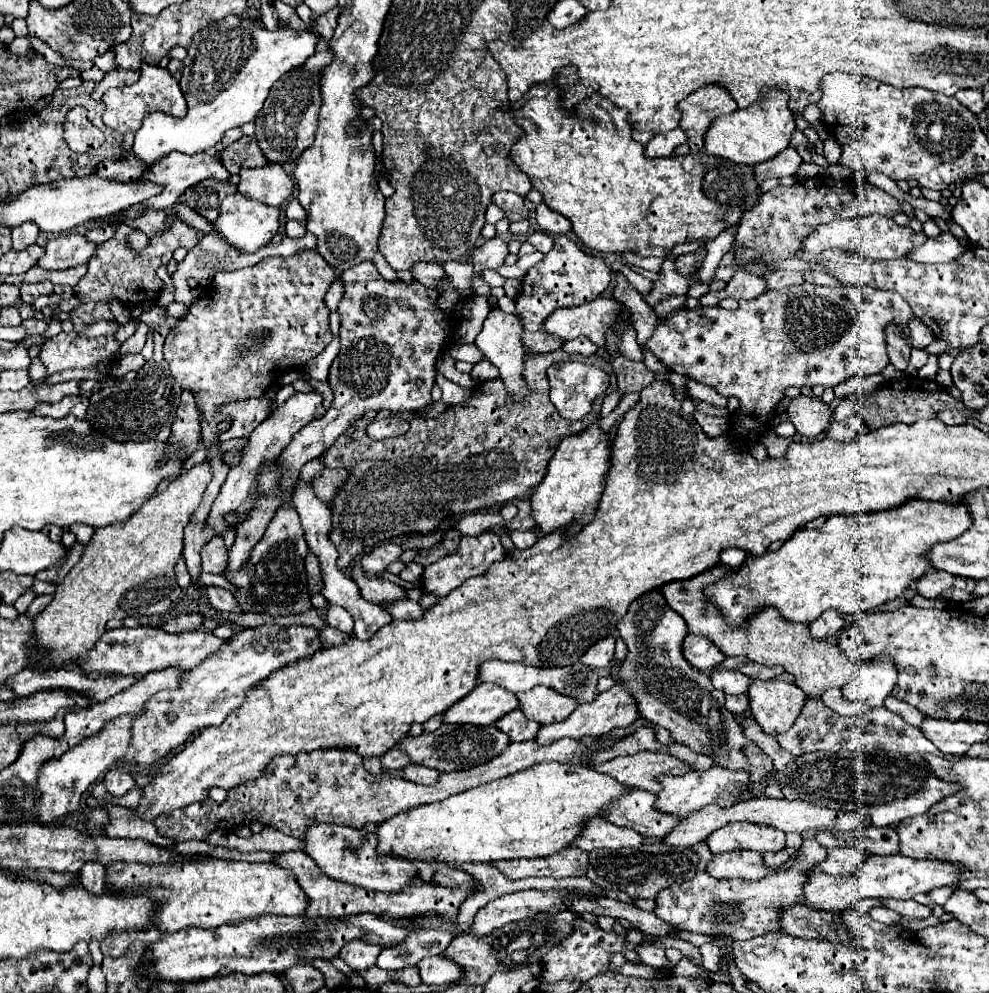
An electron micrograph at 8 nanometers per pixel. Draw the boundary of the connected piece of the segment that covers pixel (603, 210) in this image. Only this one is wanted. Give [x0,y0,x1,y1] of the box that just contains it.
[511,83,761,257]

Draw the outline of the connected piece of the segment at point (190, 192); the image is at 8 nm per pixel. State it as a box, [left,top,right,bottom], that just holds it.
[183,179,237,221]

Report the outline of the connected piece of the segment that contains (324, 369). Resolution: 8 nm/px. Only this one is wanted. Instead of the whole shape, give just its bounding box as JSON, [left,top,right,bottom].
[305,337,339,381]

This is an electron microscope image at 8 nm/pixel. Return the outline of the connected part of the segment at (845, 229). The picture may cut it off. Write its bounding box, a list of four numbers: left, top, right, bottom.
[803,215,927,259]

